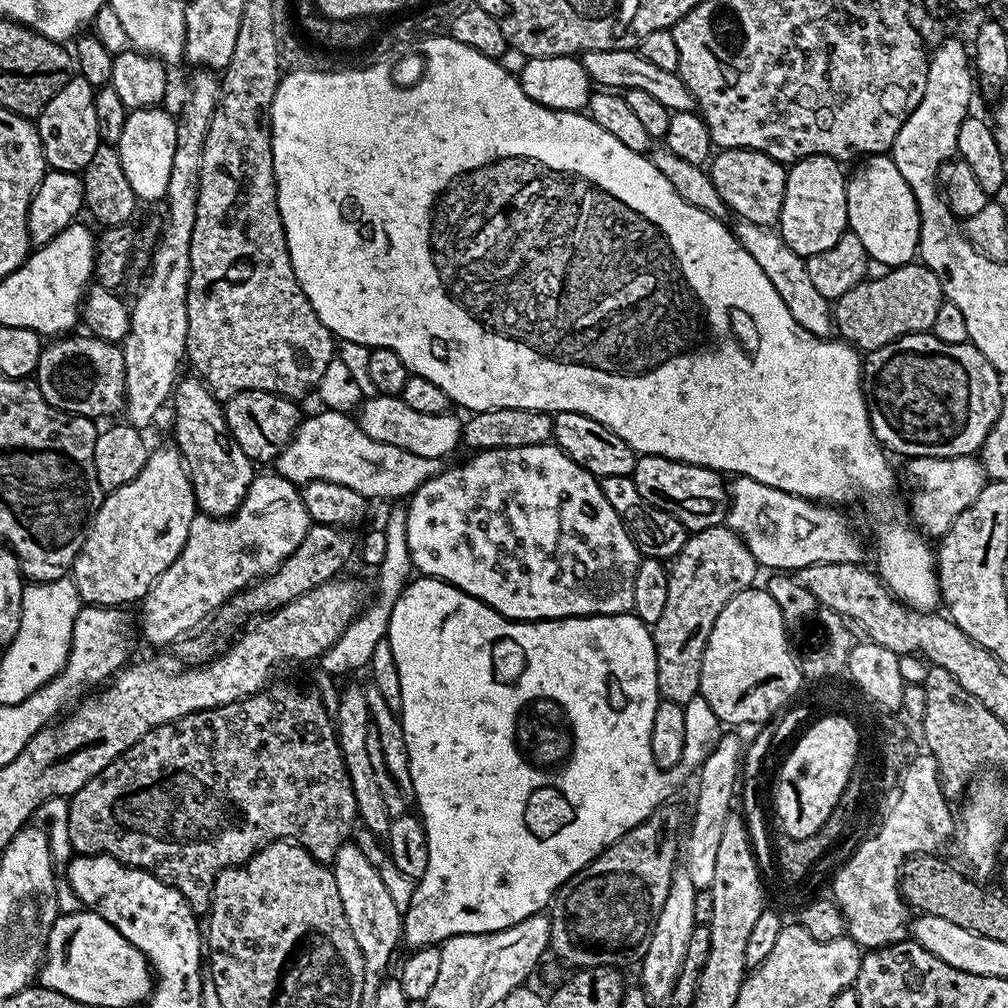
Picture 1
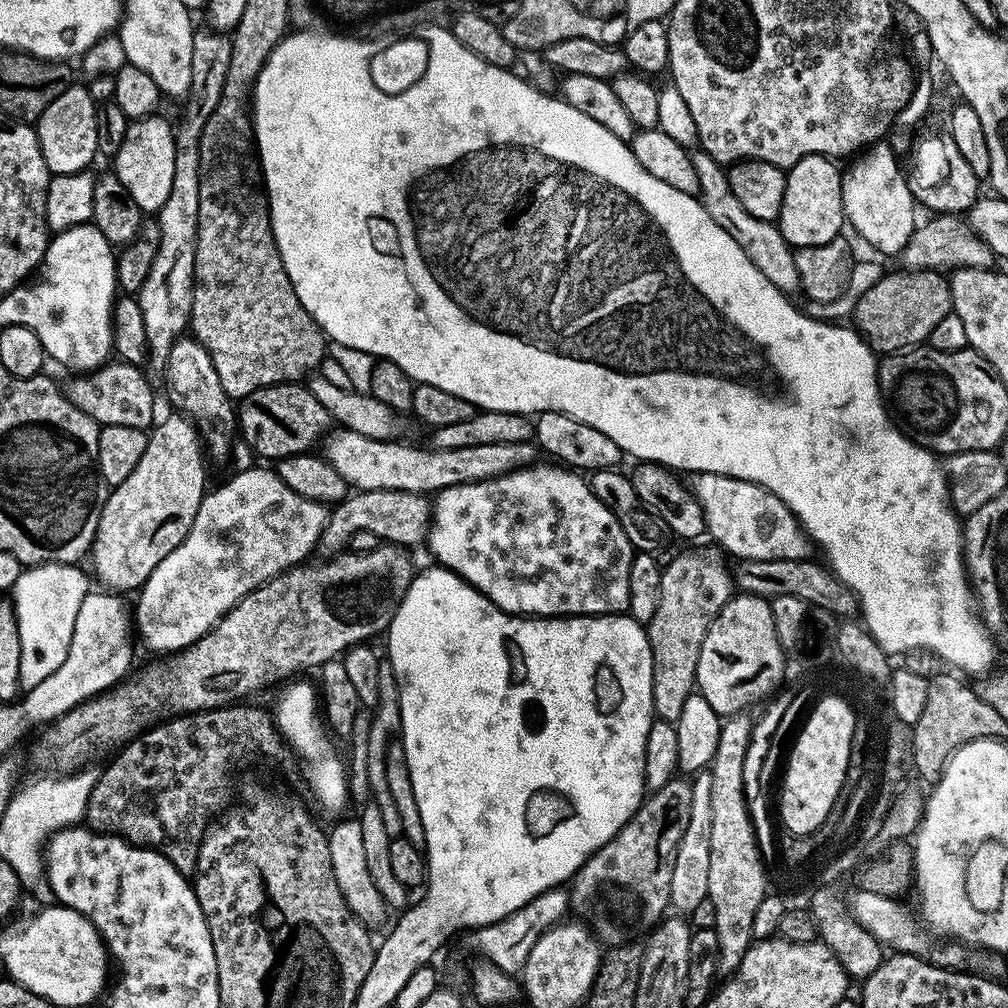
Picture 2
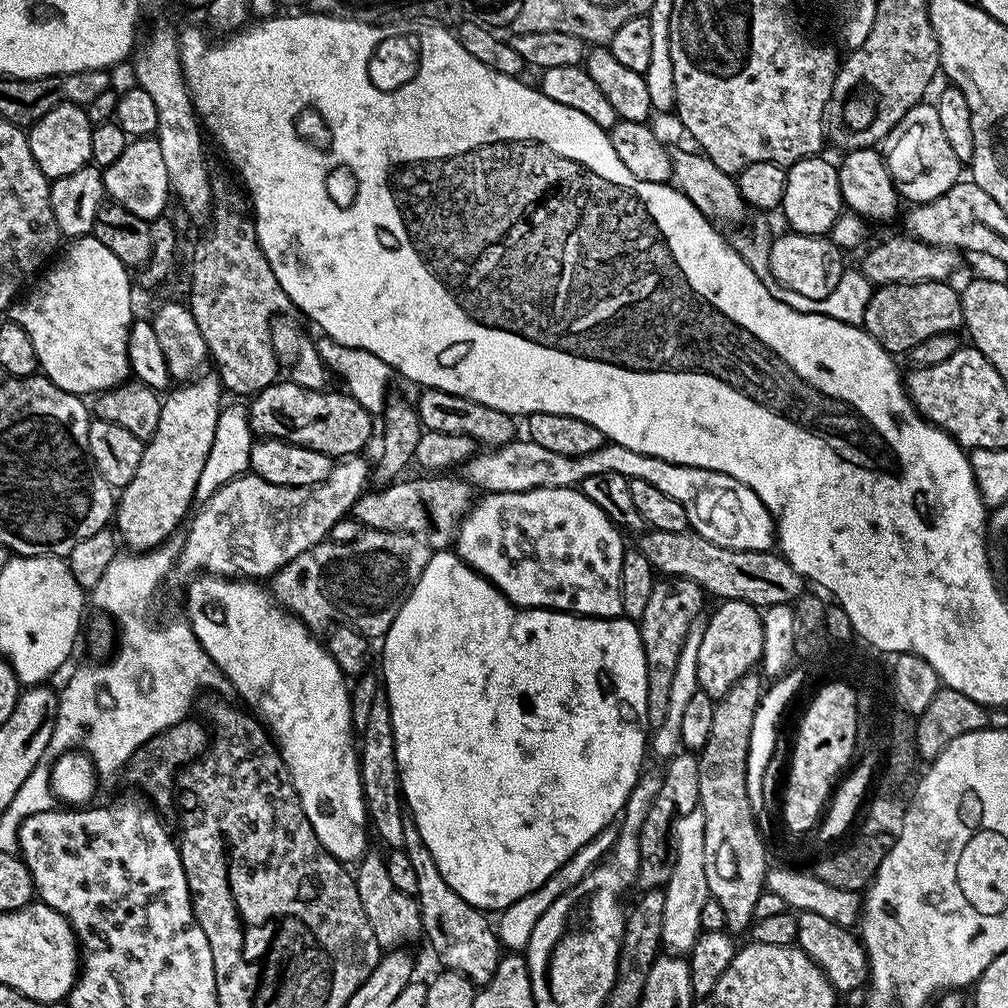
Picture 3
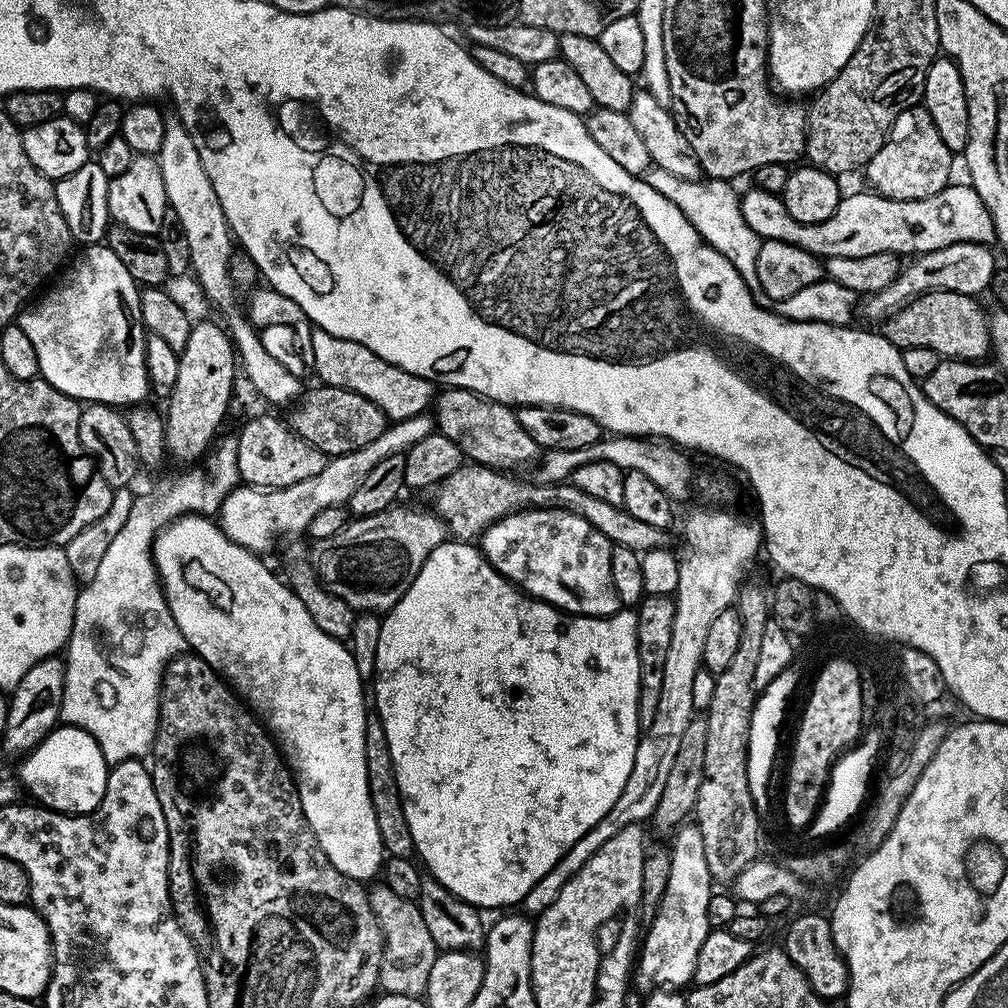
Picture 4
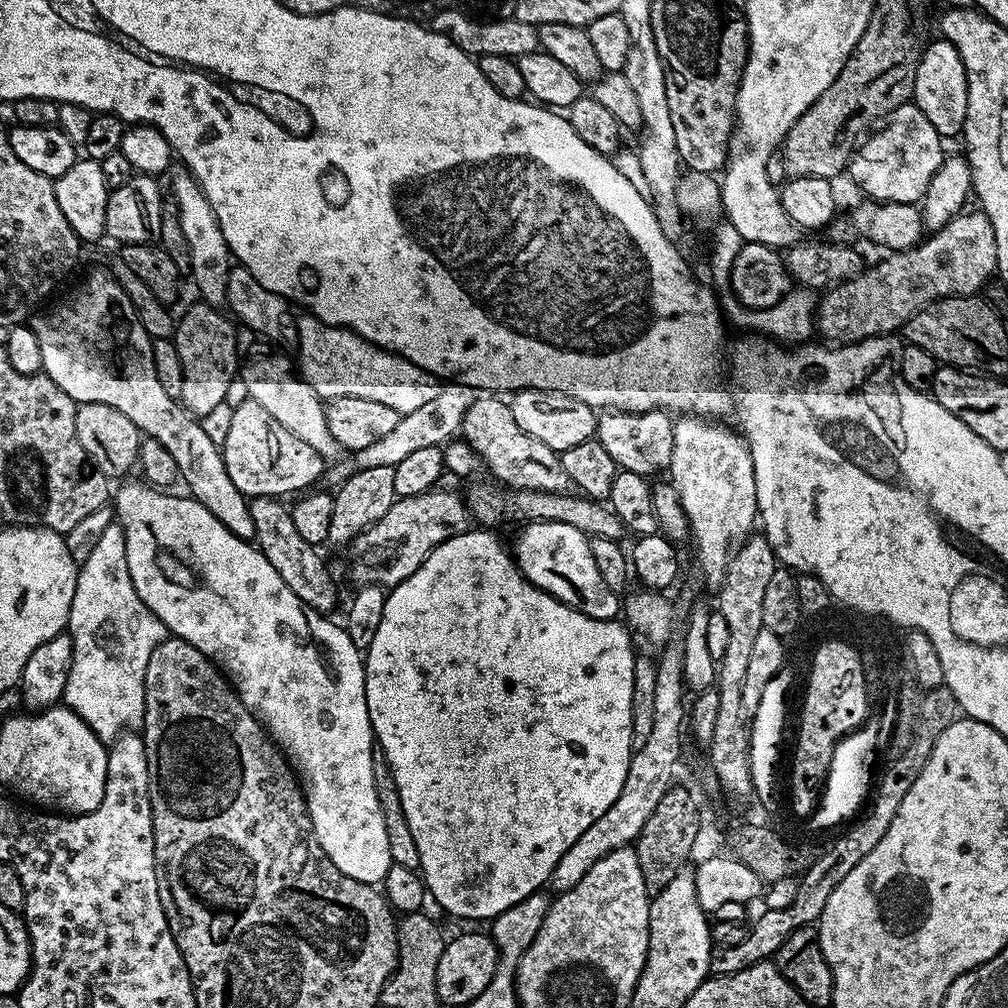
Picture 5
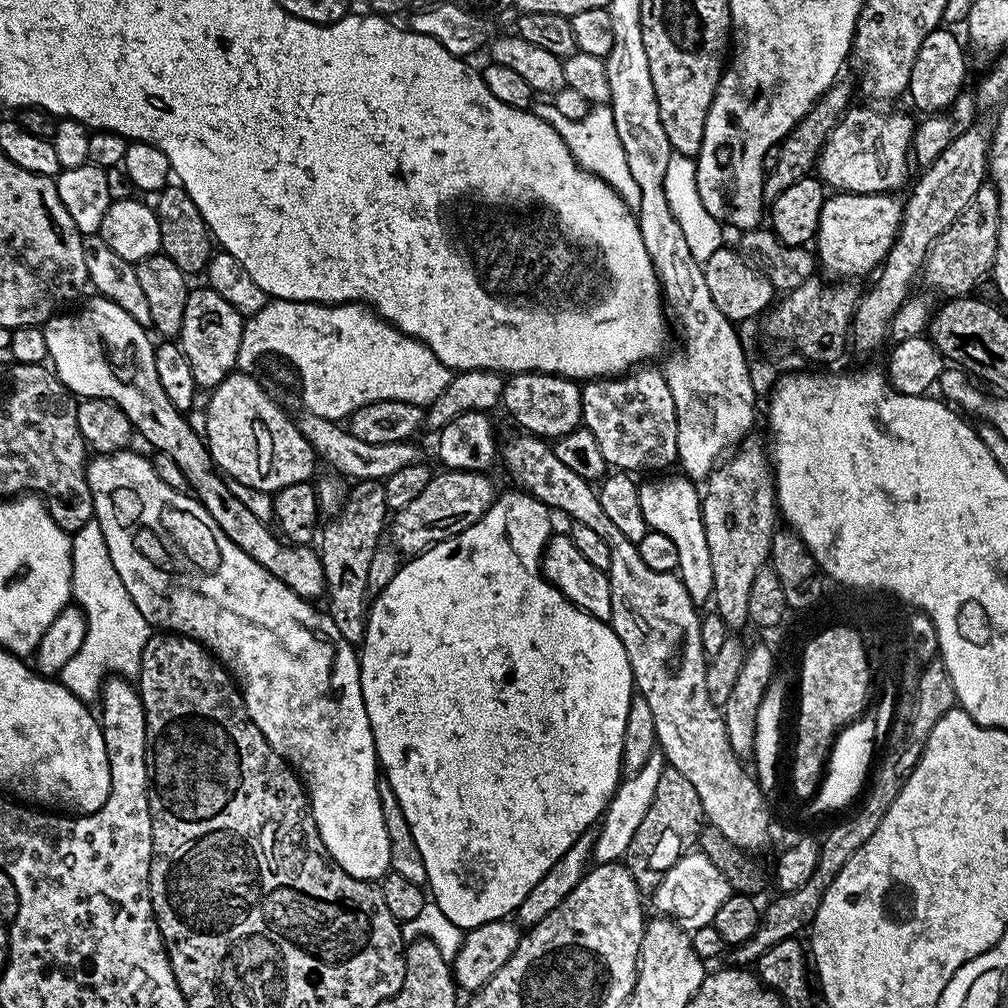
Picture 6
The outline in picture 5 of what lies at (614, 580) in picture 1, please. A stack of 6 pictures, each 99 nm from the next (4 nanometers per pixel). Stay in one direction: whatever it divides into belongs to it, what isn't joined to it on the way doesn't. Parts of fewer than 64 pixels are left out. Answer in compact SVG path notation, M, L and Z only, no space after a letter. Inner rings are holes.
M533 520L525 523L516 536L514 559L520 572L534 587L549 592L563 604L576 608L595 620L615 620L621 615L622 600L604 581L597 553L592 551L592 541L578 526L566 526L566 522Z

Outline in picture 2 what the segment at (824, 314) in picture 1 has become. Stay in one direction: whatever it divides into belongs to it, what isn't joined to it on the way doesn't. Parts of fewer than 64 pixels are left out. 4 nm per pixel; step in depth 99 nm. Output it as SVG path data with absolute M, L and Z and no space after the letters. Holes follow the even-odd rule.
M702 150L692 152L692 161L698 173L698 199L710 214L710 218L714 218L714 222L718 222L718 226L722 226L722 230L726 230L726 234L730 234L730 238L734 238L734 242L738 242L738 246L746 250L746 258L750 258L750 262L754 262L754 266L758 266L758 270L763 276L770 278L770 282L774 282L776 288L785 294L797 291L800 288L800 279L796 255L792 245L788 244L784 235L780 233L779 227L773 221L754 218L754 214L750 214L750 210L746 210L746 206L742 206L742 202L734 198L734 190L730 190L727 171L723 165Z

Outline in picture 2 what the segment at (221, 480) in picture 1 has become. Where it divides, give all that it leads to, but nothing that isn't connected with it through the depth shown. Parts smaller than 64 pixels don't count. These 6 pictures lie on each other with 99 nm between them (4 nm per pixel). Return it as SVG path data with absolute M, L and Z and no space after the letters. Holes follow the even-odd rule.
M184 334L174 342L174 346L170 346L162 379L164 392L169 402L176 407L173 409L196 425L205 453L216 460L223 456L231 457L234 447L232 432L234 436L238 428L238 412L226 390L222 390L222 382L218 378L218 370L214 370L210 354L196 341L195 336Z

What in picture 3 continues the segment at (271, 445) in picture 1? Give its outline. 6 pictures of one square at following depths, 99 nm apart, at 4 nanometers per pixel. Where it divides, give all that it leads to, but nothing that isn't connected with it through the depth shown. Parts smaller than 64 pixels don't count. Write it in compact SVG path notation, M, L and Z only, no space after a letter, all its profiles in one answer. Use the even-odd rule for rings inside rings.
M277 382L251 397L248 417L253 433L270 440L284 440L333 458L363 453L372 440L373 413L348 395L347 391L306 390L291 382Z

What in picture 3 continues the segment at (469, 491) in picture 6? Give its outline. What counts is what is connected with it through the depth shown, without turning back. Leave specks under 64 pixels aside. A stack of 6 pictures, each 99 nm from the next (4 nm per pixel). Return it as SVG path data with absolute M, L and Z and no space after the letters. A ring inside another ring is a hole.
M365 530L365 532L358 537L356 541L350 541L348 543L340 543L331 538L325 538L321 540L320 543L315 544L315 546L313 546L310 550L306 550L302 554L298 554L298 558L294 558L286 566L279 568L279 570L276 571L276 575L271 577L270 584L272 584L272 588L270 587L270 592L271 595L275 597L275 599L279 601L279 603L283 605L289 613L291 613L291 615L295 616L296 619L301 620L304 624L307 624L309 629L316 630L316 627L318 627L319 624L329 623L328 625L331 625L335 622L337 625L348 625L364 637L374 638L374 636L376 636L376 638L380 638L383 637L384 633L388 631L389 626L391 626L394 622L394 618L398 614L398 610L402 607L402 605L404 605L405 598L418 582L418 578L426 566L429 553L427 551L420 552L420 548L422 549L421 541L417 540L414 534L406 534L405 532Z

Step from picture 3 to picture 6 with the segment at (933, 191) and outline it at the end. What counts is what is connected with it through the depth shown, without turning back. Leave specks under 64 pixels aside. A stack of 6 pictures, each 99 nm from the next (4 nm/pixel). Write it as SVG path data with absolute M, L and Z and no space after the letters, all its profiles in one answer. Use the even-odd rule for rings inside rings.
M849 107L824 143L824 149L820 151L819 179L829 189L840 192L898 192L904 183L909 183L908 160L910 164L914 152L912 137L916 135L916 126L917 121L911 120L904 112L875 112L872 108Z

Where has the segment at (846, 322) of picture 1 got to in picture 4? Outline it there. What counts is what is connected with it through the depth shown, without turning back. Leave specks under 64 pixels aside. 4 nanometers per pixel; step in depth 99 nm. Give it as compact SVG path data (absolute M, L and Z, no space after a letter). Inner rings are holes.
M927 292L914 298L902 310L883 321L882 335L901 350L912 347L929 347L941 358L949 360L985 359L992 352L992 339L988 322L989 313L984 313L981 301L974 296L953 292Z

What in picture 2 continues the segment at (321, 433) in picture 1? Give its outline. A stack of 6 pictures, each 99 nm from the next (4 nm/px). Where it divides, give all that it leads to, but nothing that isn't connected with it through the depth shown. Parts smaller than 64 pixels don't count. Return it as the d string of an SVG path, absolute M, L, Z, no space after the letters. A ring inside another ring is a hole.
M337 427L329 431L322 441L322 455L338 474L353 489L365 492L366 490L410 490L435 494L446 490L450 486L469 484L470 482L482 482L495 476L501 476L507 472L513 472L515 468L527 468L529 464L537 463L538 449L535 443L526 444L495 444L494 446L462 446L458 450L442 450L425 446L419 448L416 444L396 444L395 439L375 440L366 438L362 434L354 434L348 428Z

